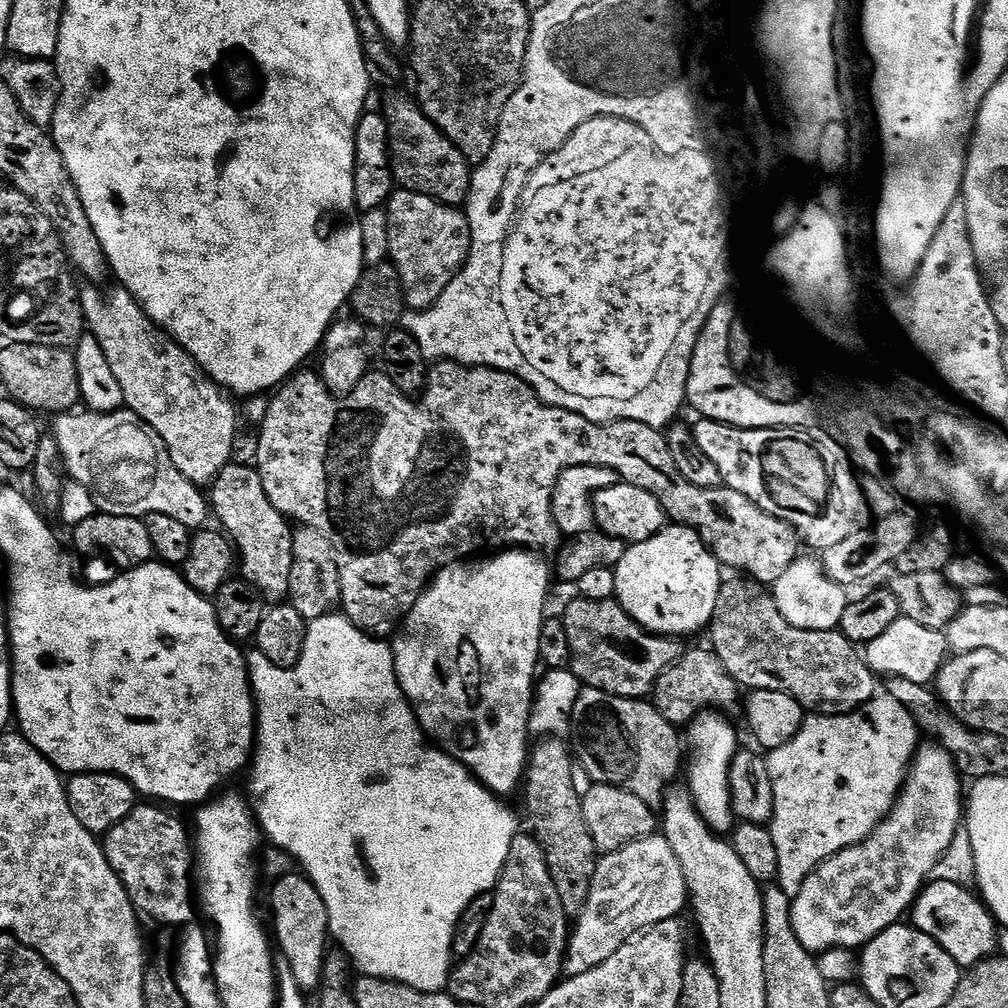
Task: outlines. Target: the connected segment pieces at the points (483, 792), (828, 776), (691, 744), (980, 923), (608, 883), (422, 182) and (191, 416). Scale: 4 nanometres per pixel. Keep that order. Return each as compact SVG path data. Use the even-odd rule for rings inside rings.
M329 614L311 621L300 661L293 668L283 668L270 662L270 658L259 650L249 651L246 659L248 677L252 680L252 694L256 698L256 743L254 763L250 768L250 804L263 835L267 839L269 836L275 847L288 852L297 865L304 867L301 868L303 875L316 887L318 894L322 894L322 902L326 902L328 935L352 959L357 973L390 980L394 984L405 984L419 992L445 991L454 967L452 943L456 937L456 927L460 925L460 919L468 907L479 896L491 893L500 881L506 858L510 854L510 842L514 842L518 835L515 814L504 805L507 803L501 797L485 788L463 764L429 743L416 720L412 705L400 688L391 647L383 639L369 636L356 627L347 616Z
M887 694L877 695L875 700L864 705L859 712L851 712L848 716L805 715L804 728L808 730L816 728L816 740L808 740L807 731L802 730L790 742L786 742L786 746L771 749L766 756L768 769L770 770L770 782L774 786L774 814L770 821L770 831L775 849L778 850L778 887L791 898L795 898L800 893L810 873L815 872L821 864L826 863L834 854L838 854L855 844L862 843L871 832L875 832L876 828L887 819L892 813L892 808L896 805L896 797L900 795L900 789L904 787L905 777L908 775L908 770L912 767L913 759L922 744L921 730L914 722L914 718L910 718L910 710L906 710L906 706L902 706L902 702L898 702ZM808 760L816 760L816 772L808 772ZM811 800L816 800L816 820L820 823L820 828L811 828L808 825L808 803Z
M720 714L697 716L686 732L686 748L692 751L692 757L686 760L686 787L692 793L698 814L717 834L728 834L733 831L732 791L730 790L730 770L738 751L736 732L732 724Z
M933 879L920 893L910 913L911 923L925 932L961 969L971 970L997 951L998 925L979 895L968 893L962 884L949 880Z
M653 834L616 852L603 853L596 861L590 898L568 938L564 972L577 976L594 970L594 966L602 966L606 958L618 954L623 944L637 939L649 928L677 919L689 900L682 862L678 862L678 854L670 850L670 842L666 842L663 834Z
M415 99L388 100L382 107L384 122L388 127L388 164L392 168L392 179L405 192L422 194L434 198L439 204L463 205L468 194L470 164L455 146L434 126Z
M88 286L92 288L83 289L80 292L80 305L84 308L84 318L86 321L87 331L97 340L98 346L105 352L106 361L110 364L111 373L114 377L118 378L118 383L122 386L122 398L126 405L127 411L134 413L139 420L144 421L149 428L152 429L157 440L168 451L170 458L174 462L174 466L178 466L178 470L182 470L182 474L191 484L197 486L211 485L212 481L216 479L218 475L227 464L233 463L234 456L232 456L232 447L236 444L236 412L238 416L238 408L235 408L233 397L229 393L225 392L223 388L218 387L217 384L209 377L205 376L204 371L196 364L196 360L192 356L186 354L182 350L182 346L178 346L176 341L171 336L165 334L165 332L157 326L150 317L147 316L140 308L140 304L137 303L135 298L126 291L125 288L119 286L113 287L113 292L99 292L99 287Z

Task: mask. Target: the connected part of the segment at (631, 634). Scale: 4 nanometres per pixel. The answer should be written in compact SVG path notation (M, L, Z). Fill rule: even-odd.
M573 598L565 606L562 619L570 637L570 671L584 688L631 700L648 698L653 695L661 674L682 657L679 639L645 632L615 599L594 602Z

